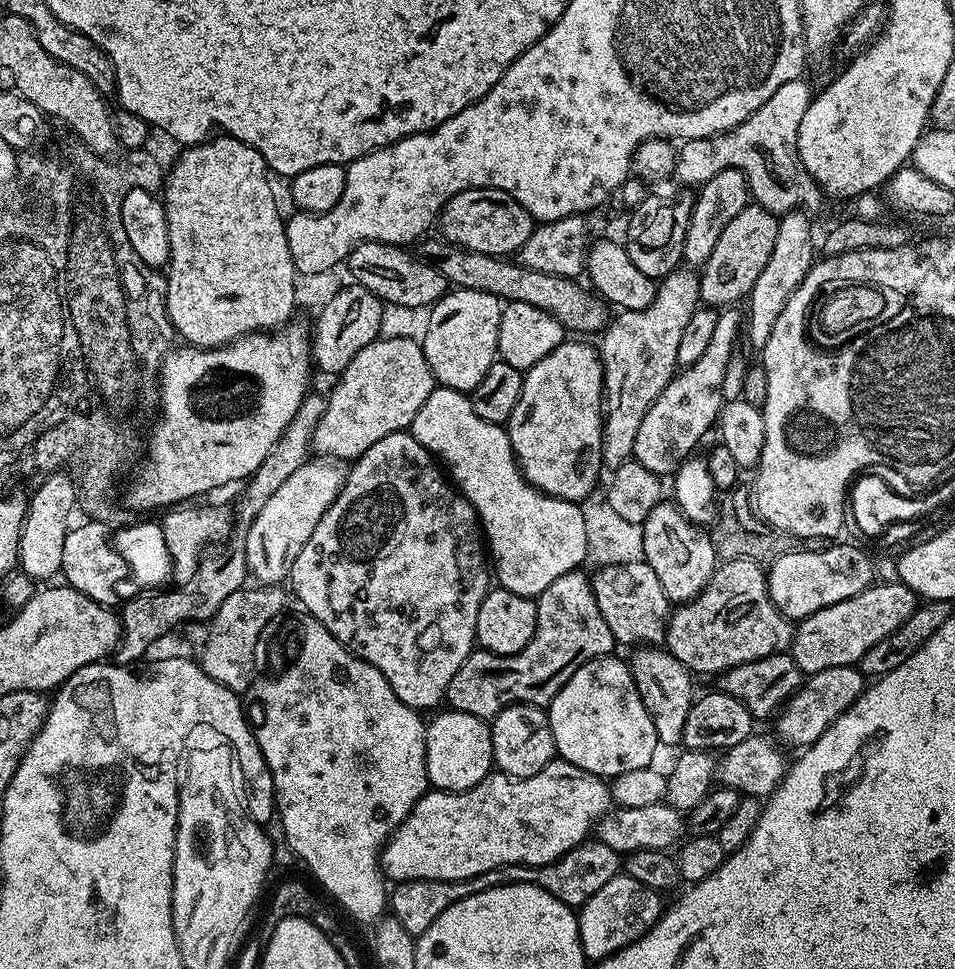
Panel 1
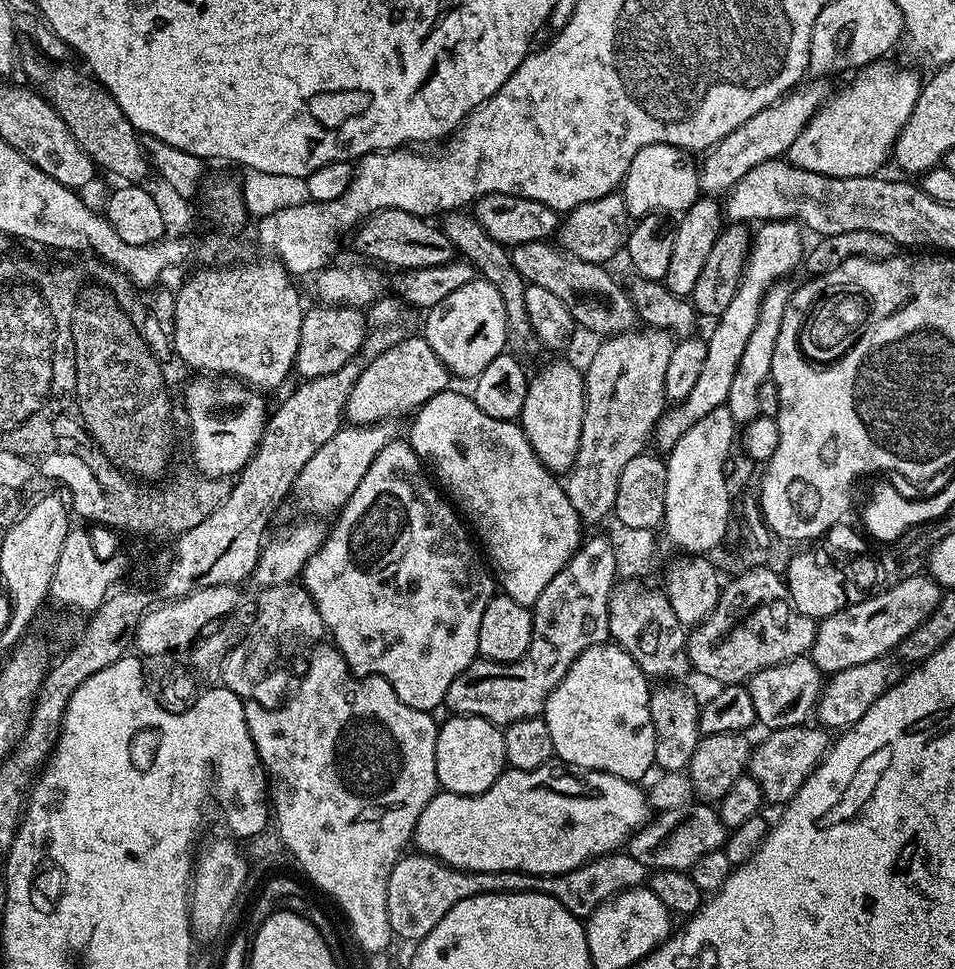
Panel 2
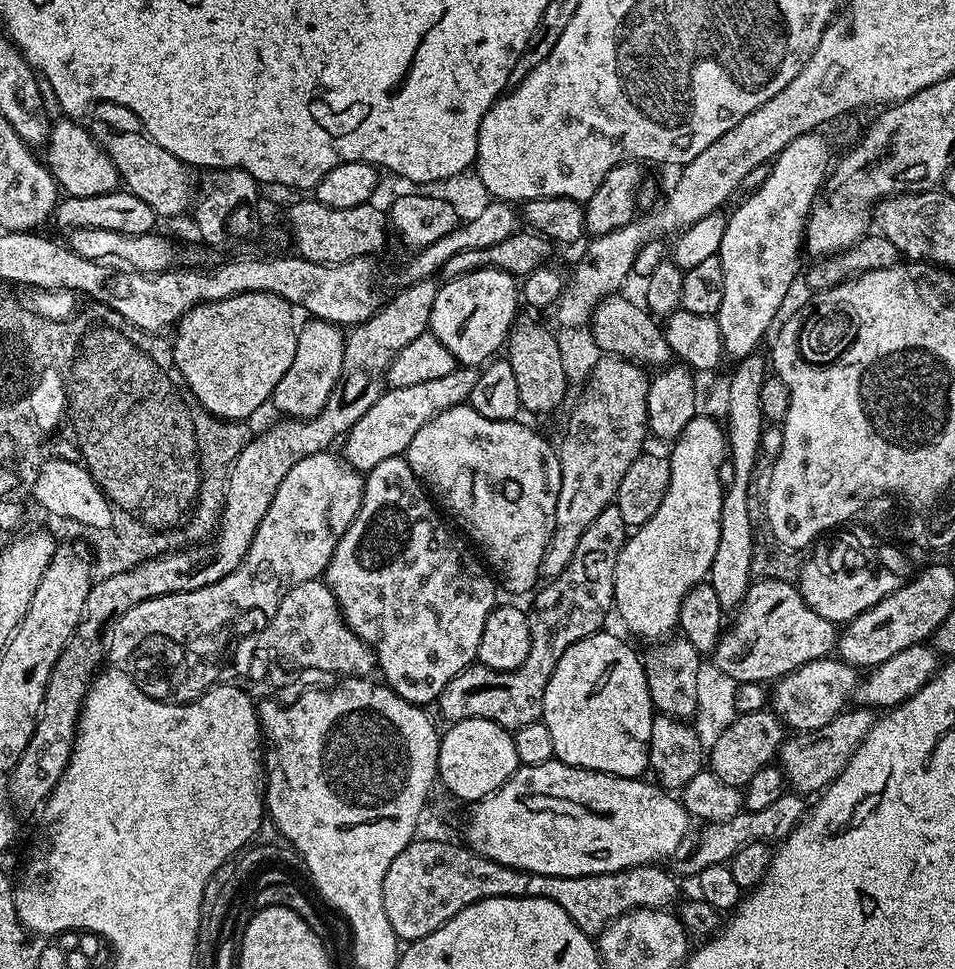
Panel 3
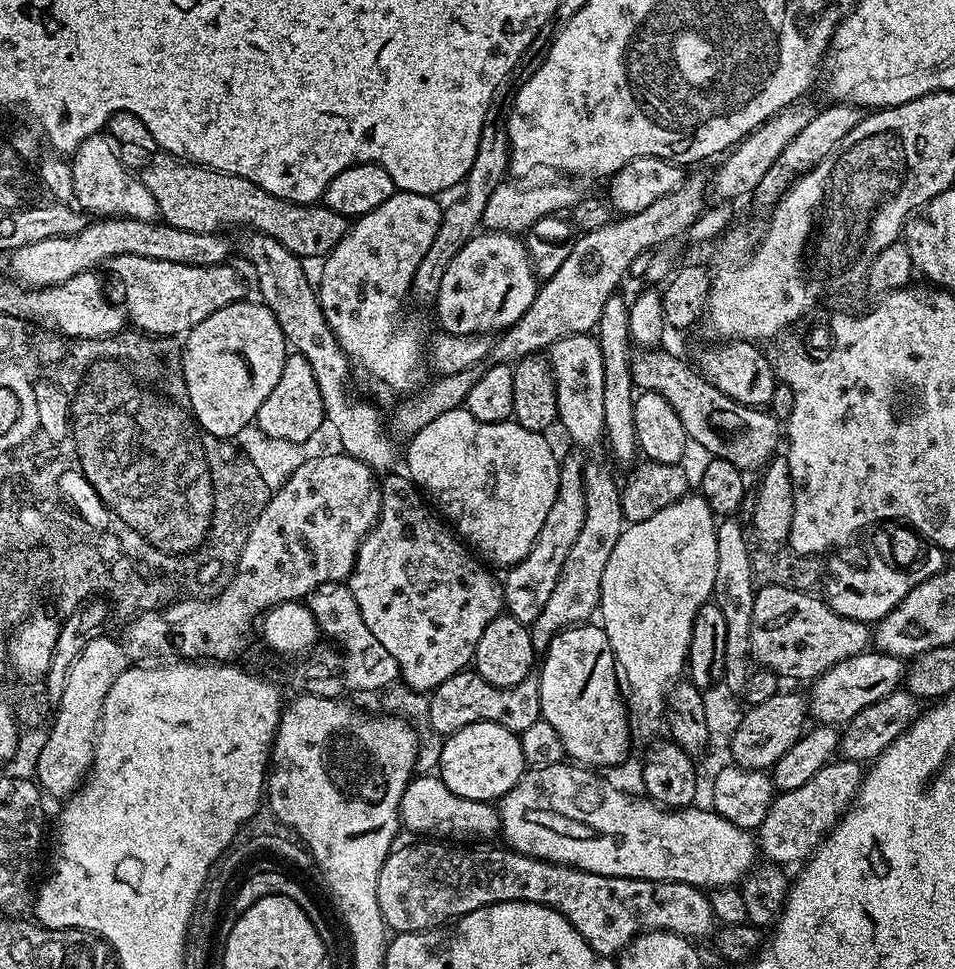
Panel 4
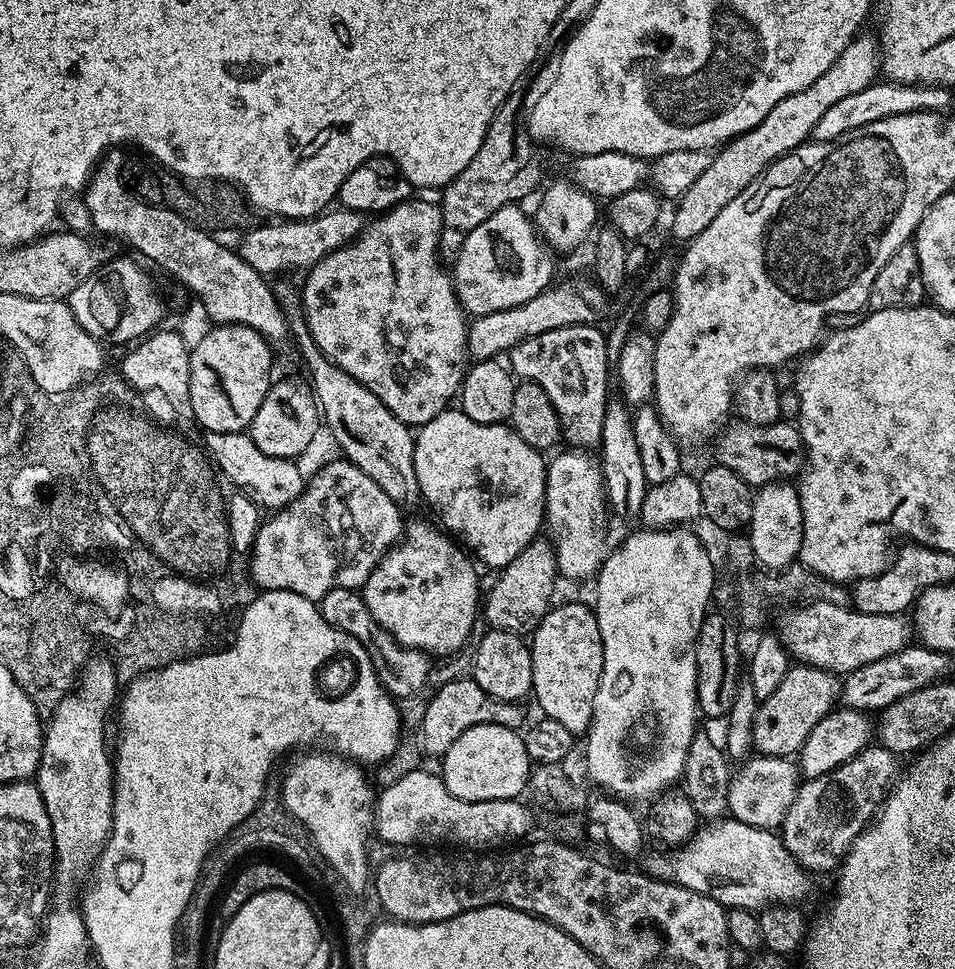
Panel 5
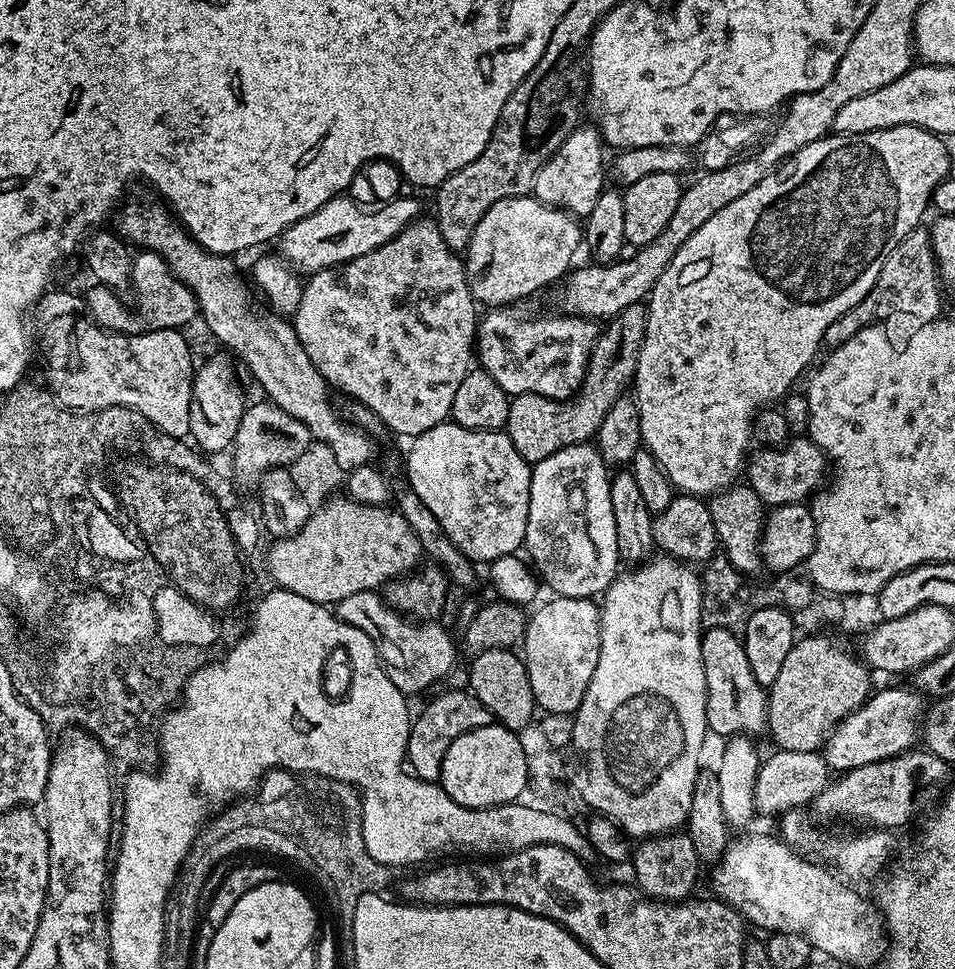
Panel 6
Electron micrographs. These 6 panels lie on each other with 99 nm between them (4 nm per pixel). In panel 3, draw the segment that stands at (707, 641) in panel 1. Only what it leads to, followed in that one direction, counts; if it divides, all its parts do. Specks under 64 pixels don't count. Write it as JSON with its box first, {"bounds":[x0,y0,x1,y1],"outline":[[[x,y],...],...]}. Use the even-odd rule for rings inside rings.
{"bounds":[714,580,838,684],"outline":[[[756,580],[735,616],[736,621],[720,633],[714,663],[740,684],[775,682],[806,662],[825,659],[838,644],[837,625],[814,614],[795,583]]]}

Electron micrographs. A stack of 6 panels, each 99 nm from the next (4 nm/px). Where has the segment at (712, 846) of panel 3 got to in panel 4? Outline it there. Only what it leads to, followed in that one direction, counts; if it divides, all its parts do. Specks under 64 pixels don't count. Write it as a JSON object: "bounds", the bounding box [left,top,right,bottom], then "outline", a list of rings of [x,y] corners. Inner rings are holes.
{"bounds":[758,759,866,866],"outline":[[[833,759],[810,782],[798,790],[781,792],[773,799],[766,818],[758,829],[758,848],[769,861],[781,866],[800,866],[819,848],[828,833],[844,818],[850,805],[860,793],[866,772],[855,760]]]}

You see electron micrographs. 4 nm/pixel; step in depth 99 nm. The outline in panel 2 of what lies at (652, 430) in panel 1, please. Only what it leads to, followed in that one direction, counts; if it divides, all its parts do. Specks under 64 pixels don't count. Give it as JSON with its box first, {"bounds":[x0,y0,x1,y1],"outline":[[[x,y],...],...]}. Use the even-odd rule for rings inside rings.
{"bounds":[654,220,806,454],"outline":[[[769,220],[761,223],[760,228],[750,240],[748,258],[744,262],[744,273],[740,279],[734,298],[730,298],[730,306],[722,310],[715,321],[716,329],[712,336],[707,337],[706,363],[702,365],[702,374],[695,384],[694,390],[686,394],[686,398],[673,403],[660,417],[654,433],[654,444],[661,448],[661,453],[667,454],[674,446],[678,446],[678,438],[698,422],[705,414],[710,414],[718,406],[728,403],[730,382],[734,378],[734,370],[738,370],[738,362],[742,359],[742,350],[754,330],[754,322],[758,322],[758,310],[762,306],[762,298],[772,288],[773,284],[783,281],[796,266],[801,263],[806,252],[806,244],[800,241],[802,228],[797,221]]]}

